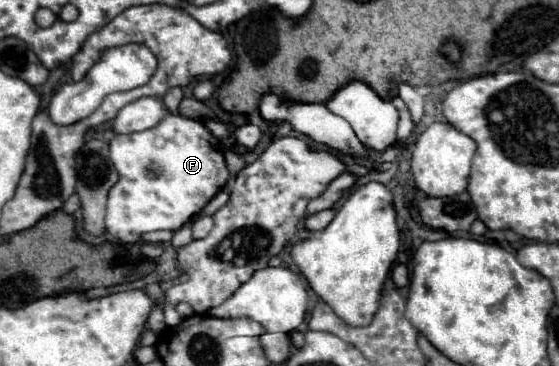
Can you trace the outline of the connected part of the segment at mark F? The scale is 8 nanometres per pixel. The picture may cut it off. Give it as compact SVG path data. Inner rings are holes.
M167 114L157 126L133 132L117 134L111 140L111 162L119 172L117 184L109 190L105 226L111 236L123 244L141 240L141 234L155 230L179 230L191 216L199 214L207 202L227 184L229 172L224 158L224 148L199 120Z

